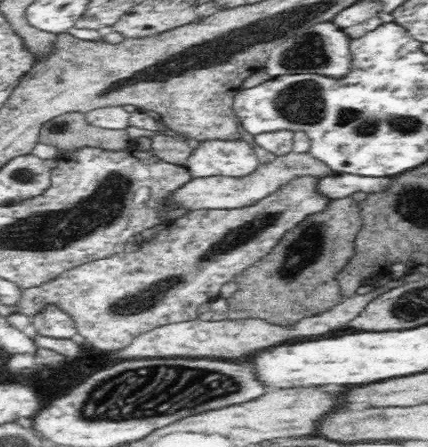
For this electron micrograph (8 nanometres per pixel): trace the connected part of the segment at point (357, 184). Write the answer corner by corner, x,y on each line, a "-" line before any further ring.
338,174
318,179
314,191
326,200
338,200
362,190
366,193
378,192
388,184
388,177
370,178
352,174

